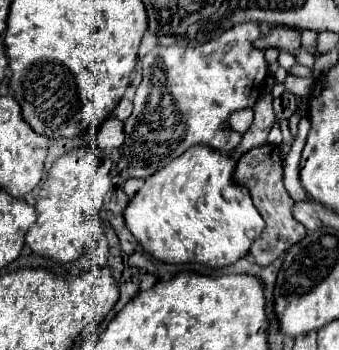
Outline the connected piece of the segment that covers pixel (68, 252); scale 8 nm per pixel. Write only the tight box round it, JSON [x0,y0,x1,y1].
[25,148,111,264]

